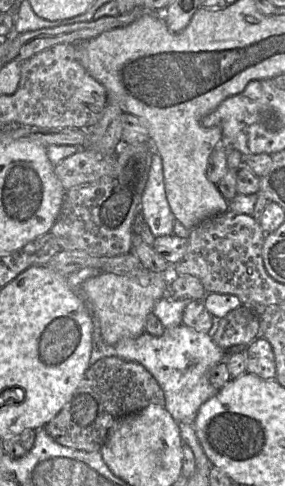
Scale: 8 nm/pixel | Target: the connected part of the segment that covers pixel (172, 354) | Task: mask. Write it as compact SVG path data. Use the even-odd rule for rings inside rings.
M93 317L90 364L102 357L117 356L143 365L163 390L164 407L178 423L193 425L200 406L219 390L210 383L209 371L222 362L225 351L213 342L210 334L198 332L182 323L165 328L159 337L145 331L138 337L124 338L123 343L110 346L105 346L100 337L100 323L97 317Z

